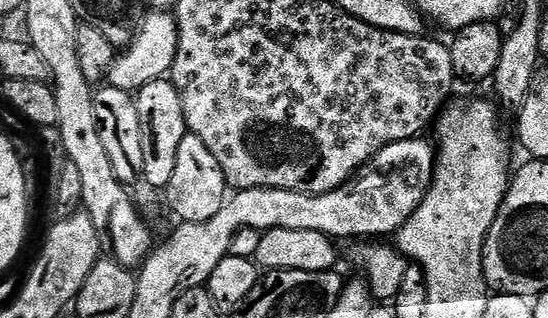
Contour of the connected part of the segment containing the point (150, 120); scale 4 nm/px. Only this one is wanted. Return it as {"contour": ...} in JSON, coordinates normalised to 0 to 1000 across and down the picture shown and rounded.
{"contour":[[[296,245],[259,261],[248,292],[250,355],[257,428],[265,437],[261,459],[261,522],[255,538],[274,594],[307,594],[312,547],[319,547],[319,497],[327,484],[327,459],[341,425],[341,393],[334,358],[334,321],[316,267],[314,248]]]}

